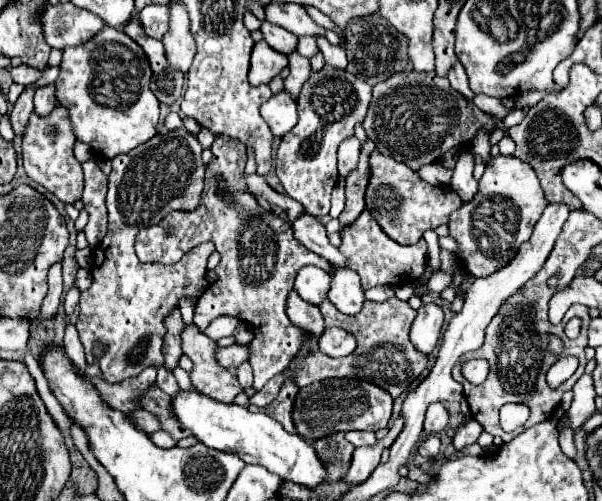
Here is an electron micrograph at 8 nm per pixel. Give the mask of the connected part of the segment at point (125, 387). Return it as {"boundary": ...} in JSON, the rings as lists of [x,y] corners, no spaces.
{"boundary":[[[148,366],[140,376],[128,378],[120,384],[108,384],[102,378],[88,378],[90,382],[94,382],[94,386],[98,388],[102,400],[112,406],[114,410],[120,410],[124,414],[128,414],[130,410],[134,410],[134,400],[140,396],[138,392],[146,390],[154,380],[156,380],[156,366]]]}

